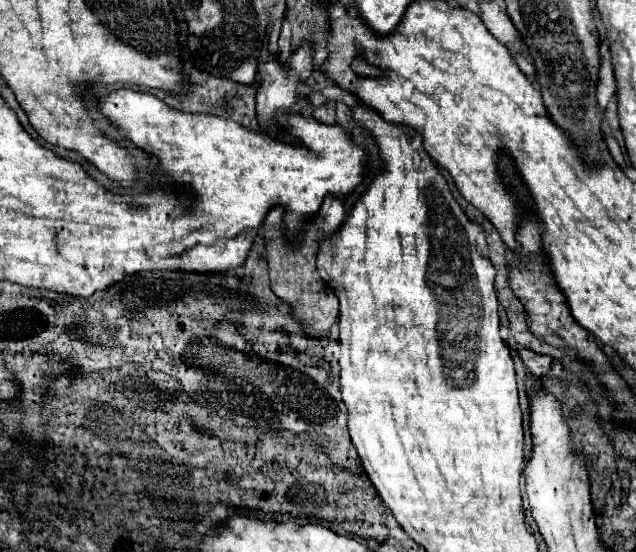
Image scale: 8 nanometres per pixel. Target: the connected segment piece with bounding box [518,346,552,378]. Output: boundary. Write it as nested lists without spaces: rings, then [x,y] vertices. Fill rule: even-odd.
[[[518,346],[518,352],[526,364],[526,368],[534,374],[534,376],[542,376],[542,374],[548,374],[550,366],[552,366],[552,358],[550,356],[544,356],[544,354],[538,354],[530,348],[524,348],[524,346]]]

